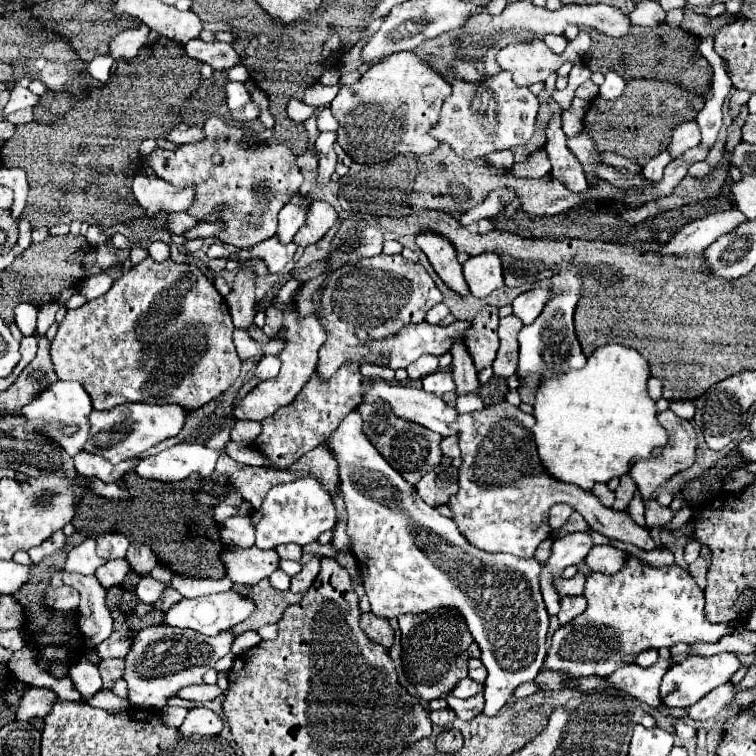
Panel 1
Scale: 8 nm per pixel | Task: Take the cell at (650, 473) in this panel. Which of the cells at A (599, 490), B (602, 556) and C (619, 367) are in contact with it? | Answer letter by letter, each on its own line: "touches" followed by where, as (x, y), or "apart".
A: apart
B: apart
C: touches (664, 430)

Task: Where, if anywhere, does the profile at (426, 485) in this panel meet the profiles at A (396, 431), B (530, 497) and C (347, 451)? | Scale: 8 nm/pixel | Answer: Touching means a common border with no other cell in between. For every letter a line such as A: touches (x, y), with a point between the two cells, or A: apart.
A: touches (427, 472)
B: touches (458, 487)
C: touches (422, 498)

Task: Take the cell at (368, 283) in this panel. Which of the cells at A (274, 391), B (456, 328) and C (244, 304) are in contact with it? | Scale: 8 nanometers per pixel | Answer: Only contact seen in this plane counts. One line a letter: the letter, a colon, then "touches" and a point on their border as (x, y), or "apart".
A: touches (320, 324)
B: touches (390, 336)
C: apart

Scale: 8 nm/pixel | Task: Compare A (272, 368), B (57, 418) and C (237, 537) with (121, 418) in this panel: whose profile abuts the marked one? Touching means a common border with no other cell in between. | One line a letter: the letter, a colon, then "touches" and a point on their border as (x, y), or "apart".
A: apart
B: touches (88, 429)
C: apart

